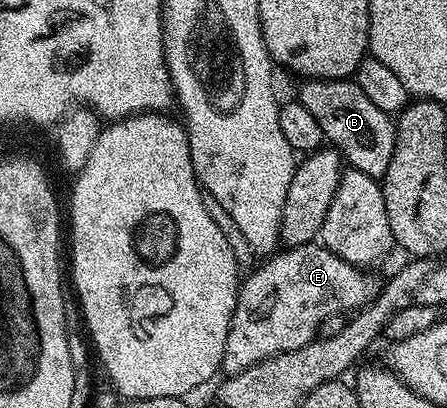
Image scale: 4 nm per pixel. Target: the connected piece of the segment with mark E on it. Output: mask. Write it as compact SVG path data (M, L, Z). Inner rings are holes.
M316 242L281 249L261 262L264 263L260 267L257 265L251 271L253 274L245 282L243 279L239 283L236 292L236 307L232 313L232 327L229 328L226 336L222 363L225 375L237 374L268 358L277 358L279 354L285 354L294 348L302 348L302 344L313 341L317 337L322 320L326 320L326 316L359 311L378 293L377 284L367 282L360 275L363 273L357 267L351 266L349 262L343 262L334 252L330 252L324 245Z

